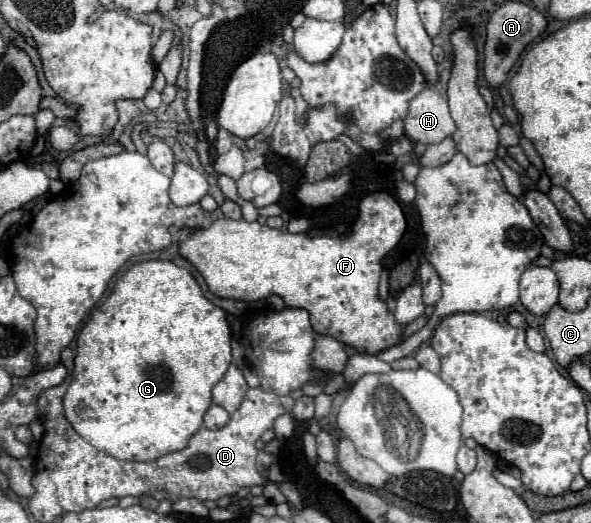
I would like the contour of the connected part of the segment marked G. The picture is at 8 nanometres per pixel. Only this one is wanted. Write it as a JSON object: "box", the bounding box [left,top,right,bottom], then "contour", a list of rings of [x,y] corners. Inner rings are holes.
{"box":[64,259,232,461],"contour":[[[148,259],[148,261],[134,263],[130,269],[126,269],[120,275],[120,279],[114,285],[114,291],[108,295],[108,299],[102,305],[98,305],[94,309],[94,313],[90,315],[90,319],[84,323],[84,327],[80,329],[80,333],[76,337],[76,357],[74,357],[72,381],[70,381],[68,391],[64,395],[66,419],[72,423],[76,433],[80,433],[80,437],[84,437],[90,445],[94,445],[96,449],[100,449],[100,451],[104,451],[104,453],[108,453],[116,459],[154,461],[154,459],[158,459],[166,453],[184,449],[188,439],[198,429],[202,429],[202,423],[204,427],[204,413],[212,405],[212,387],[224,377],[230,361],[232,361],[232,355],[230,355],[230,325],[228,325],[228,319],[226,319],[226,311],[216,307],[212,301],[208,301],[204,297],[204,293],[200,291],[200,285],[192,277],[192,273],[186,271],[184,267],[174,265],[172,261],[162,261],[162,259]]]}

